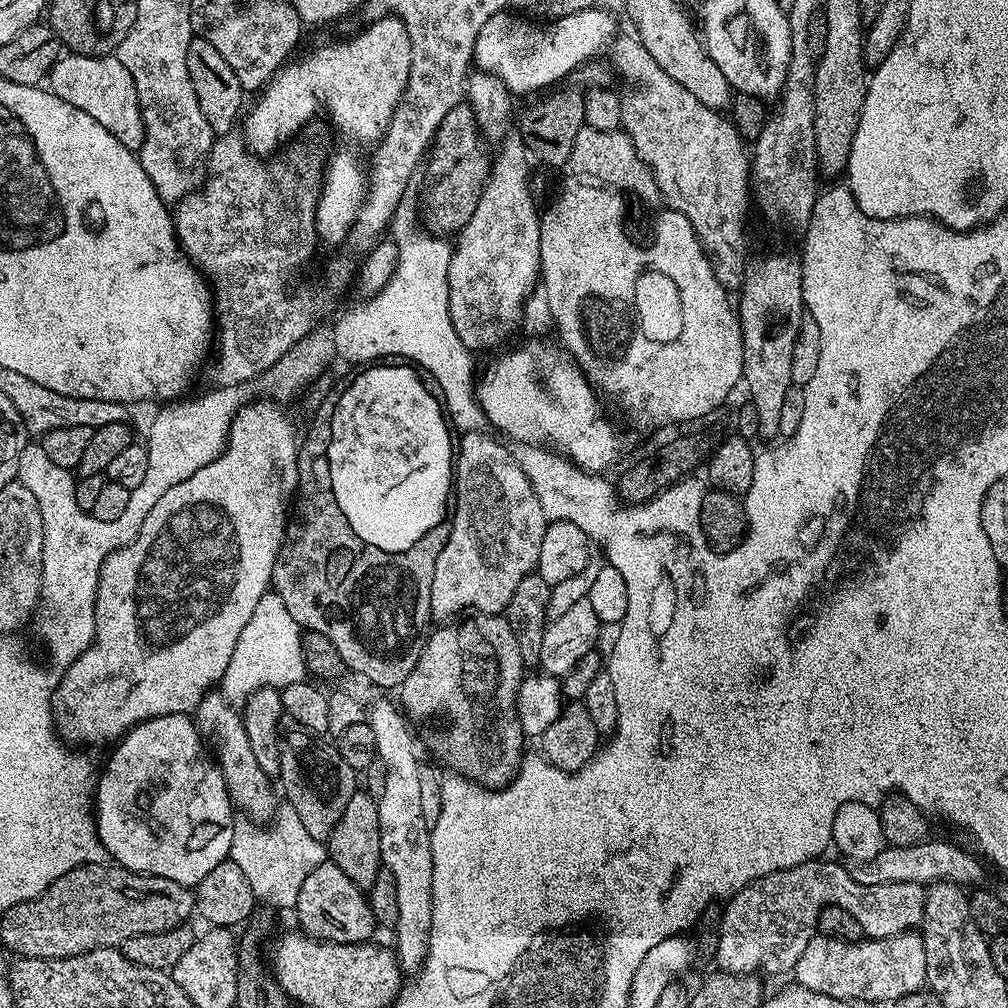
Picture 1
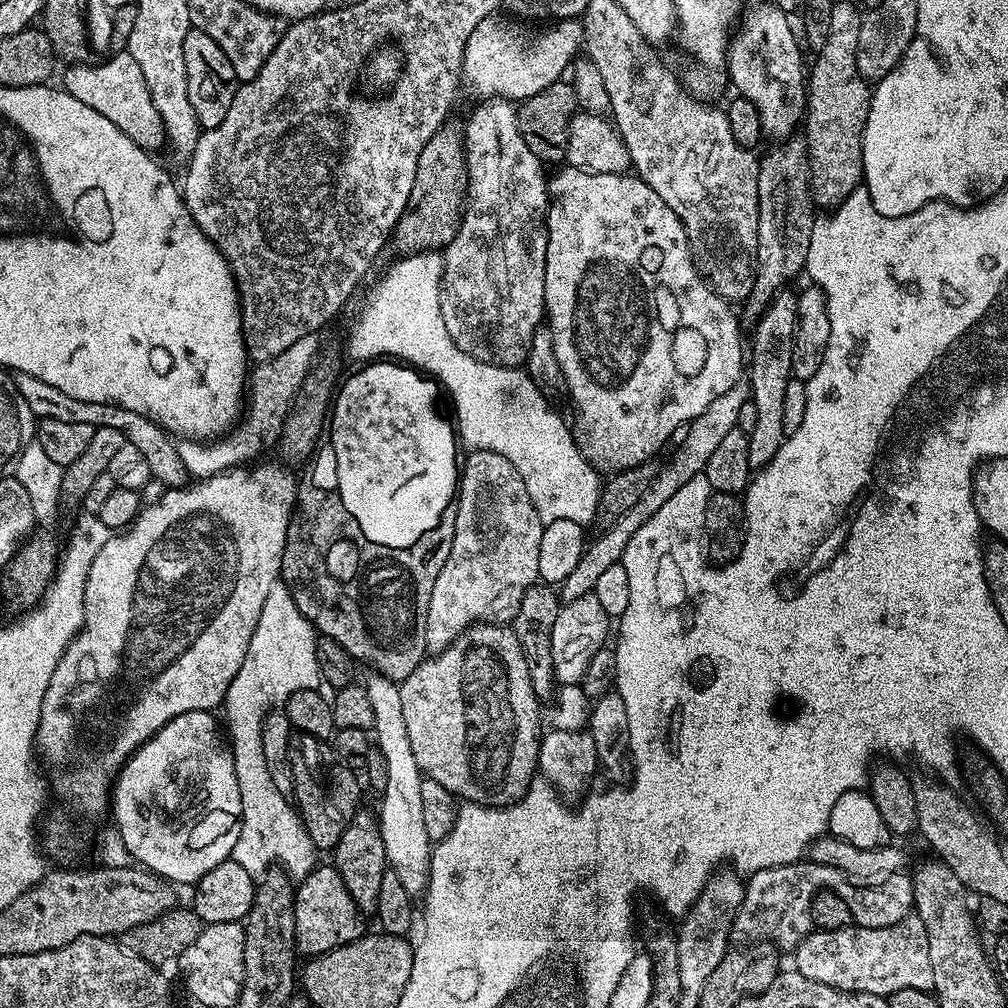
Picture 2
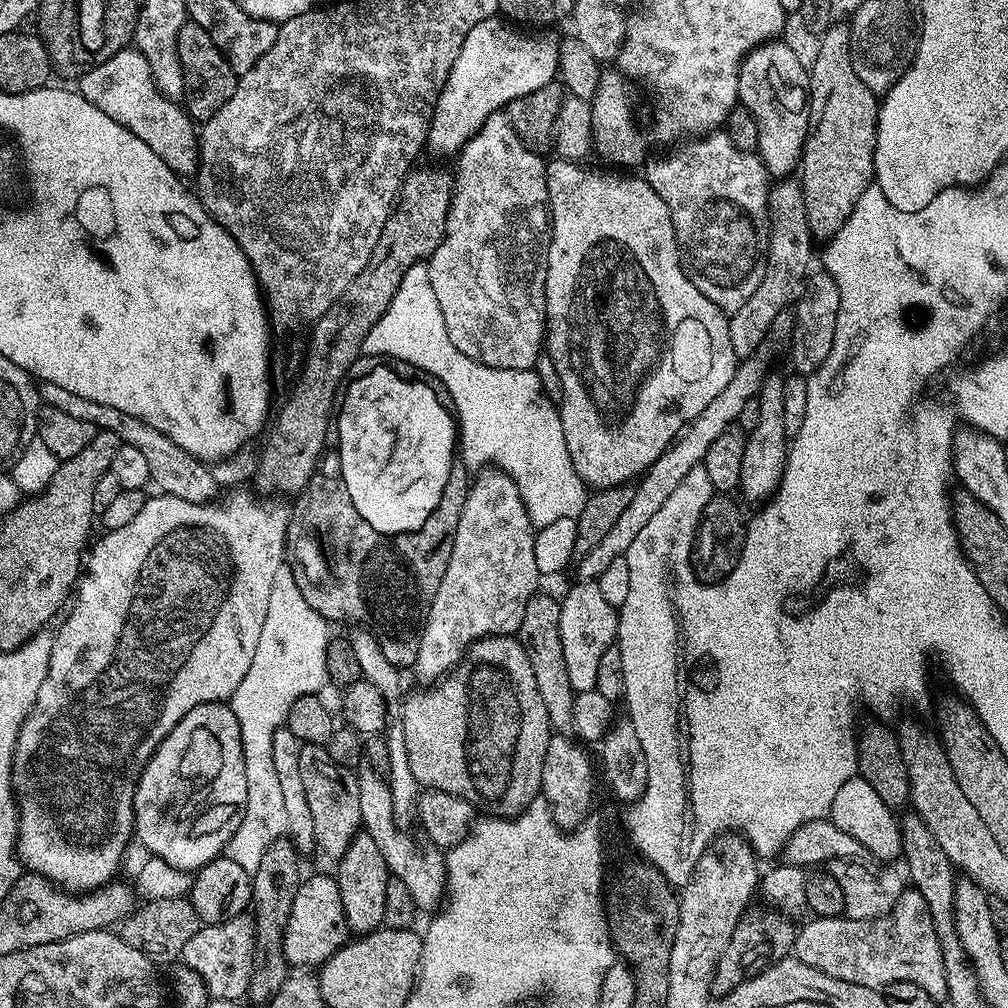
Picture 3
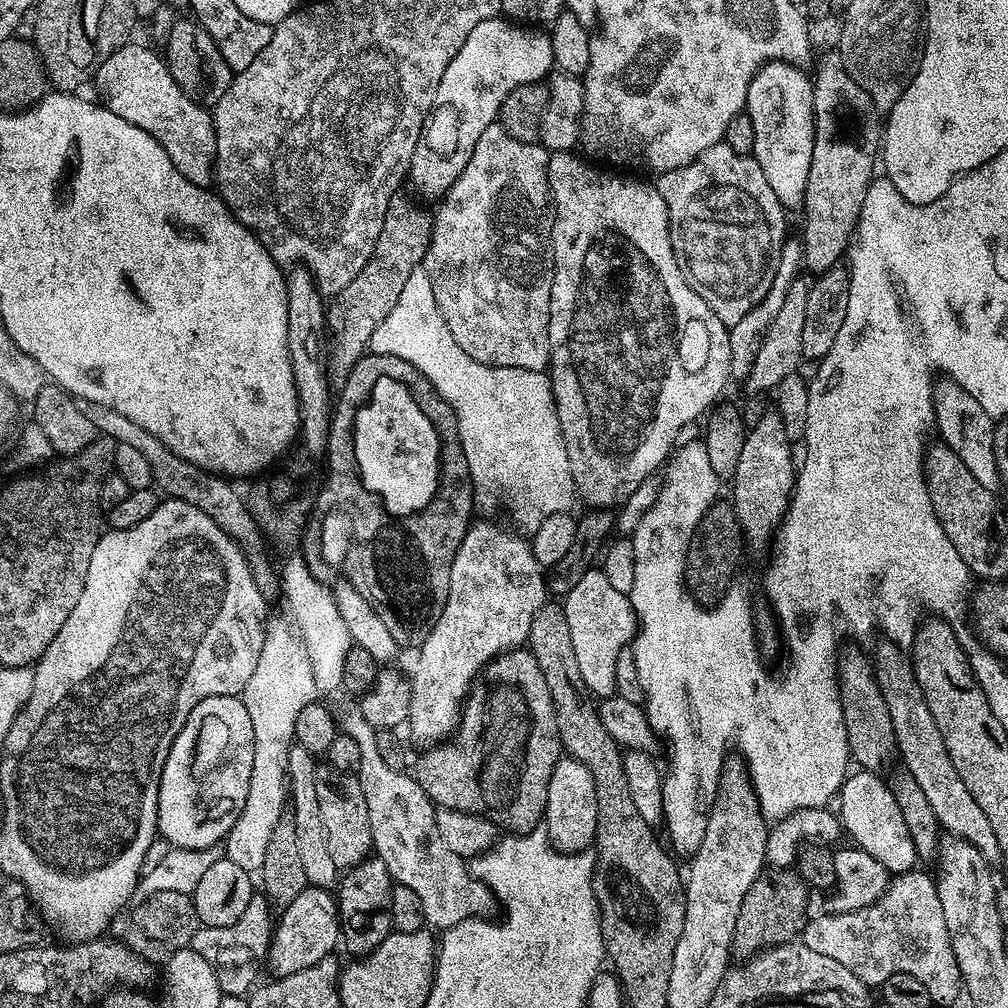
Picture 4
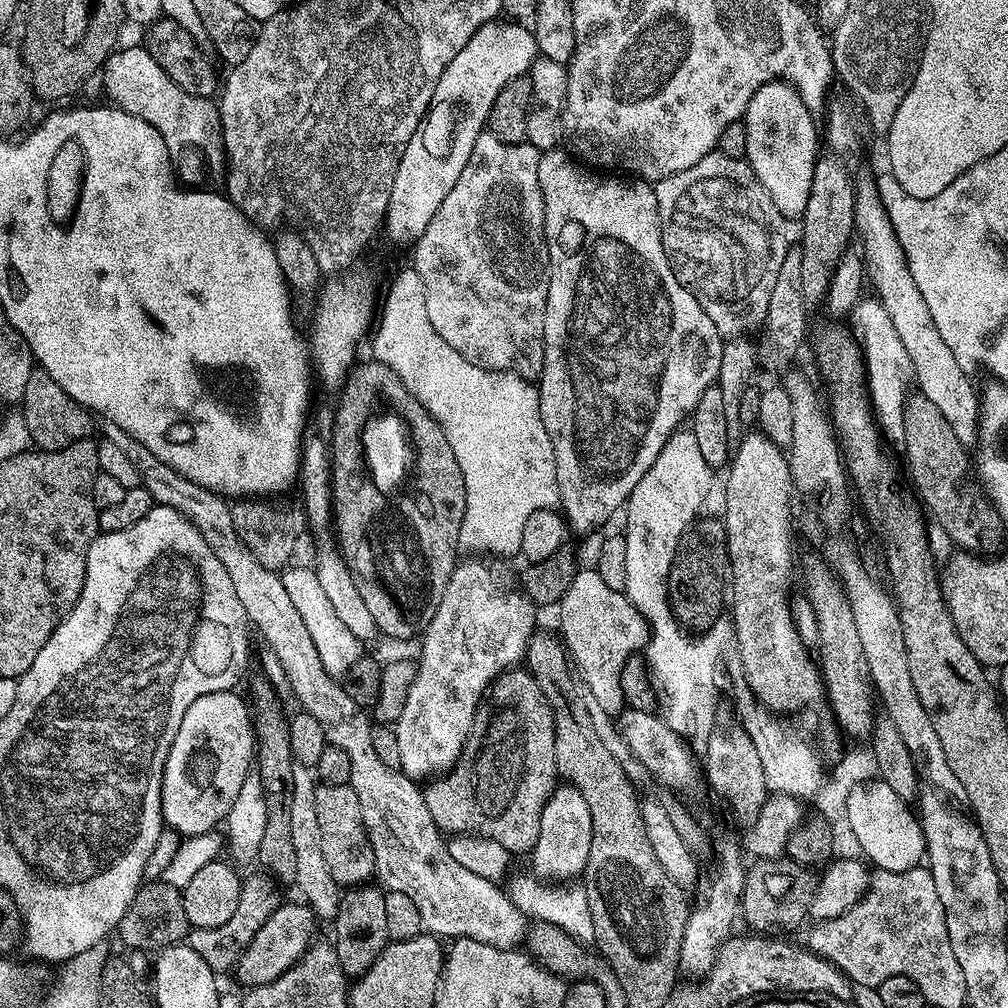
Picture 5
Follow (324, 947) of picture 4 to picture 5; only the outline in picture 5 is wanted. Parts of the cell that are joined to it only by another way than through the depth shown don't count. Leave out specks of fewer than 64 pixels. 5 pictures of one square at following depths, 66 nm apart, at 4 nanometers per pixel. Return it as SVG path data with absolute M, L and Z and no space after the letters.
M282 902L278 906L278 910L274 910L274 914L270 914L270 918L266 918L262 930L258 930L258 934L254 934L250 946L246 946L246 950L240 955L240 960L236 964L234 977L236 976L238 983L245 984L249 990L266 986L270 982L282 978L282 974L286 974L286 970L290 970L290 966L297 964L308 951L314 940L312 937L314 913L307 903L299 903Z

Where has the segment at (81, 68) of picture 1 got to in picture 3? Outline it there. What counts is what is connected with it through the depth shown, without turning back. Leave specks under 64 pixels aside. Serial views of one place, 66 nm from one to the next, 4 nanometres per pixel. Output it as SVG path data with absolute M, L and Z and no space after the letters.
M135 46L122 48L108 60L94 65L79 77L78 84L80 84L78 91L86 98L86 102L98 106L98 110L102 110L102 114L106 114L106 118L114 118L114 122L118 122L118 126L130 130L130 134L142 138L142 142L146 142L146 146L150 146L150 150L154 150L154 154L158 154L158 158L162 158L162 162L166 162L166 166L170 166L170 170L177 176L195 177L200 159L197 125L175 99L164 96L156 89L156 83L150 74L146 58L142 58L142 54Z

